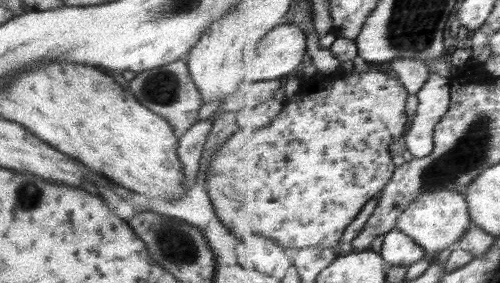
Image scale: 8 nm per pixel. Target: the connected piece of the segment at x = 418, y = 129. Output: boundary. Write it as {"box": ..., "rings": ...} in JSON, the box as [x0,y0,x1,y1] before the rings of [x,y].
{"box":[402,73,453,158],"rings":[[[432,73],[429,82],[419,92],[418,115],[402,141],[404,149],[416,158],[425,158],[435,150],[437,125],[452,105],[452,82],[453,78]]]}

